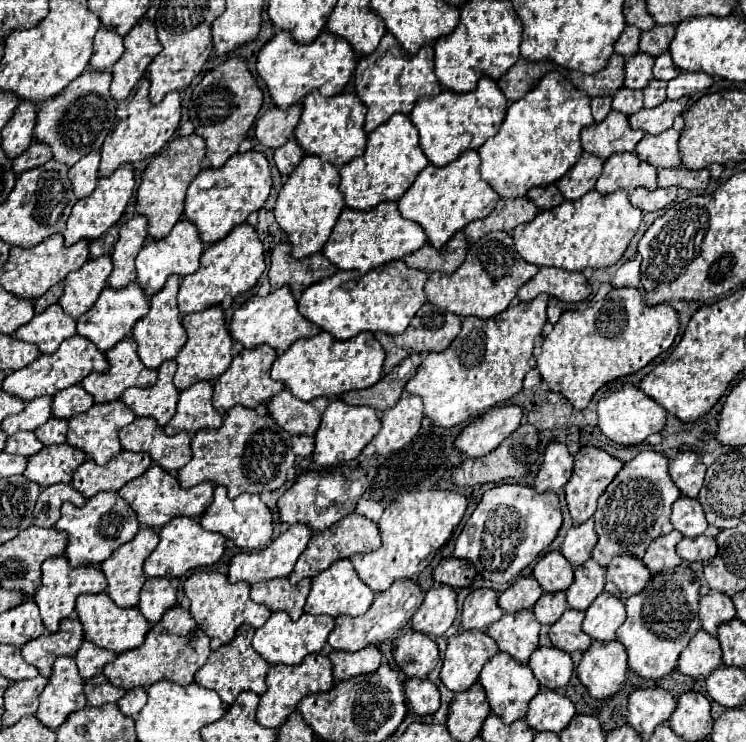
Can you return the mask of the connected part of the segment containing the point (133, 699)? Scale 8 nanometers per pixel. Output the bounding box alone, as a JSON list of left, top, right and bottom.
[118,688,148,718]

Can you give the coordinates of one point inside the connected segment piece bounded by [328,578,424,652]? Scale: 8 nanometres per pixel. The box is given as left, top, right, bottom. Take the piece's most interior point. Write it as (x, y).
(391, 610)

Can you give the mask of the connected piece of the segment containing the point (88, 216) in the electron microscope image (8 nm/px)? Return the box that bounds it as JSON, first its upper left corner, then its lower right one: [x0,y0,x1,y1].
[64,164,134,246]

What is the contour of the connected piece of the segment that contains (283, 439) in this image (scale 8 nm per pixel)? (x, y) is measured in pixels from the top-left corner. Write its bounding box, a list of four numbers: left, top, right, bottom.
[178,406,296,498]

